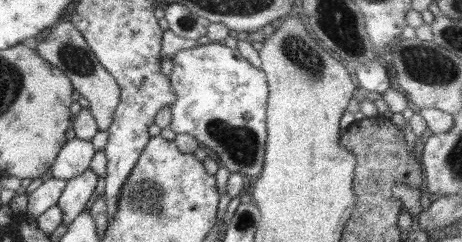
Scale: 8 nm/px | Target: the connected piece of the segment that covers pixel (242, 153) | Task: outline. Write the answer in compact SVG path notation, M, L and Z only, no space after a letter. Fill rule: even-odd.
M224 42L198 45L196 48L190 50L180 50L176 53L176 56L172 58L174 67L172 68L172 74L169 76L172 92L176 94L176 101L171 106L171 121L169 124L170 130L173 130L176 134L186 134L194 136L198 139L199 144L204 144L206 149L216 158L220 165L226 166L230 172L239 172L250 183L252 180L260 176L264 166L265 159L265 144L267 139L267 101L269 98L269 89L266 74L262 69L254 67L250 62L246 61L240 54L238 49L230 48L224 44Z

